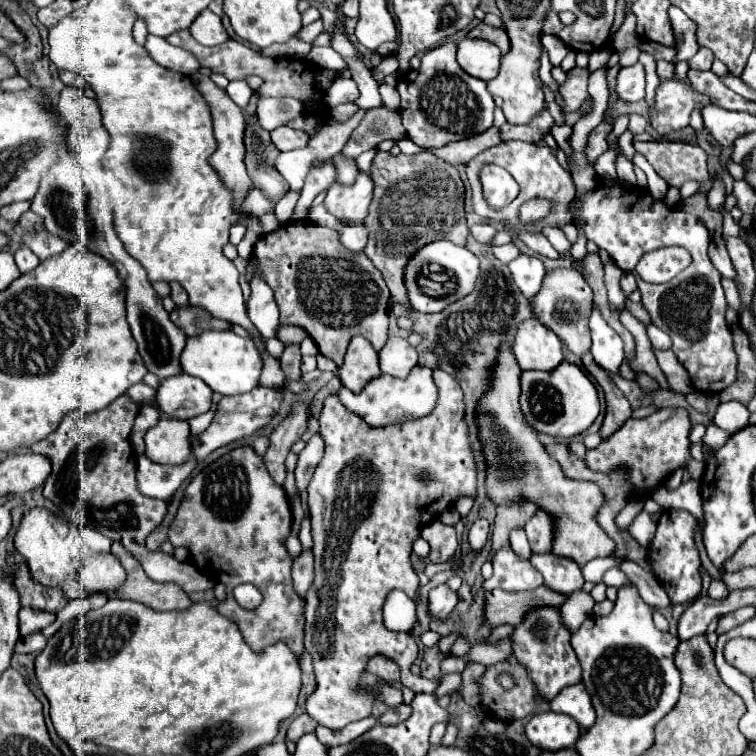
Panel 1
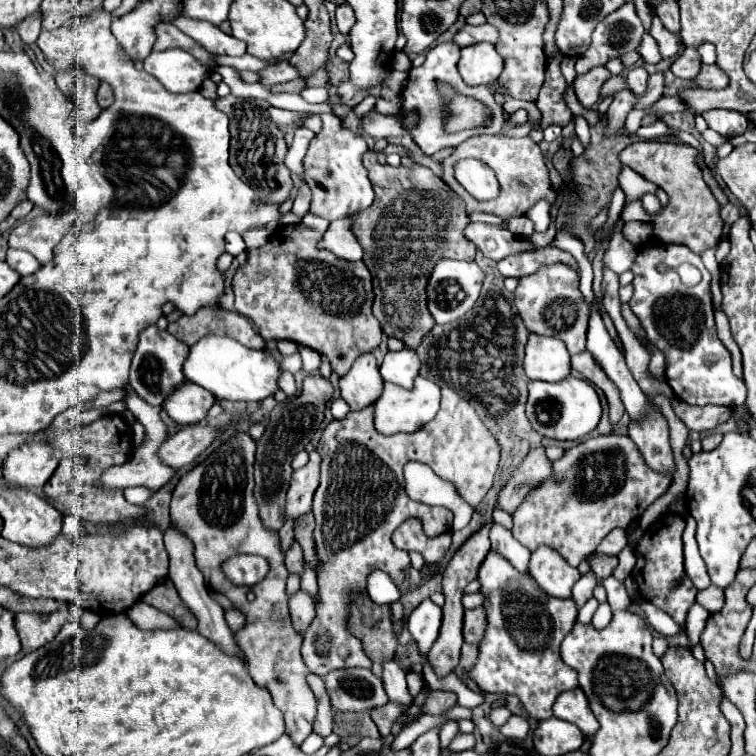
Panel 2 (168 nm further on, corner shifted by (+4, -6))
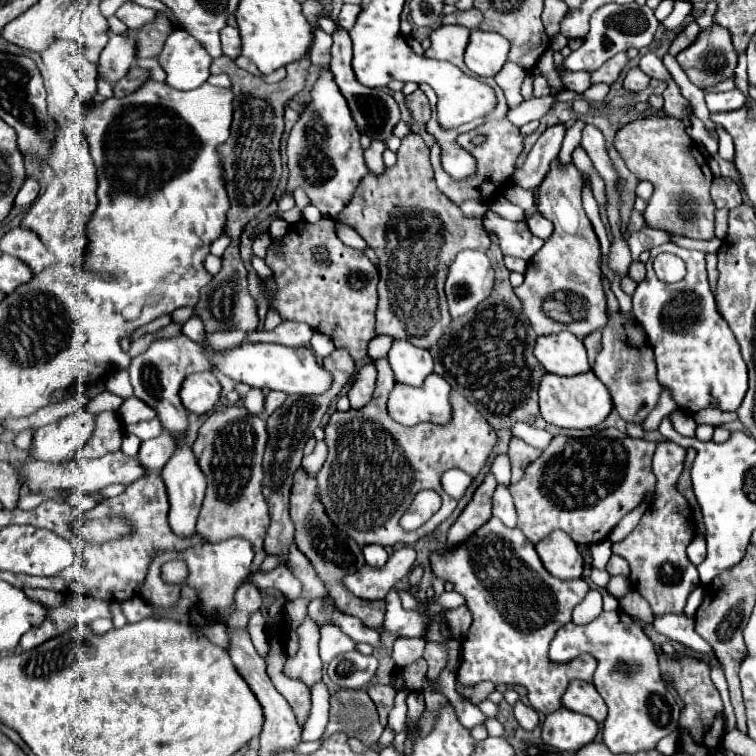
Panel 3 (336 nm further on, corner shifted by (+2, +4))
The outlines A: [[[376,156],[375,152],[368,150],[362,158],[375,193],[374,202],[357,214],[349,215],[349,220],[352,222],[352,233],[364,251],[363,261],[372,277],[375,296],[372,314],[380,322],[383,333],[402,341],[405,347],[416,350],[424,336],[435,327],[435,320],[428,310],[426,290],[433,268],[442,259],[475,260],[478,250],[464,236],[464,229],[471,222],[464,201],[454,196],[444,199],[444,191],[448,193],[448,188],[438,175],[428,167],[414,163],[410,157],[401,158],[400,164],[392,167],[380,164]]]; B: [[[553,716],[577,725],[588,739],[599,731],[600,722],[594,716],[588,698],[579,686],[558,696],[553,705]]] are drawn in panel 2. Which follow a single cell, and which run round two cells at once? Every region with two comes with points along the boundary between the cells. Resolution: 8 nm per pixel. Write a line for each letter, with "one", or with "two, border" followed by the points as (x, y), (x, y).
A: one
B: one

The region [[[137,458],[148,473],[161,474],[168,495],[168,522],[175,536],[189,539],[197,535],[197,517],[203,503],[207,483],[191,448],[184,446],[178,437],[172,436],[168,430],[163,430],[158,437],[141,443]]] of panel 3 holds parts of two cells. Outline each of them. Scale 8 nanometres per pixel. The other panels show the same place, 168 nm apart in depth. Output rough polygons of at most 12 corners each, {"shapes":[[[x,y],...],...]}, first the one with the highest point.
{"shapes":[[[163,430],[142,442],[137,455],[148,473],[160,473],[178,437]],[[178,440],[160,474],[175,536],[197,535],[207,485]]]}

